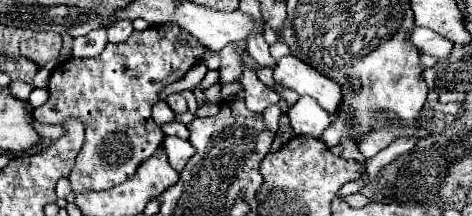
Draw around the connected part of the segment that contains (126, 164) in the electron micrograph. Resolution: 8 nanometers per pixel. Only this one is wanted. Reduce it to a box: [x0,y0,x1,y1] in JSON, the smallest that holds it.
[33,24,203,192]

